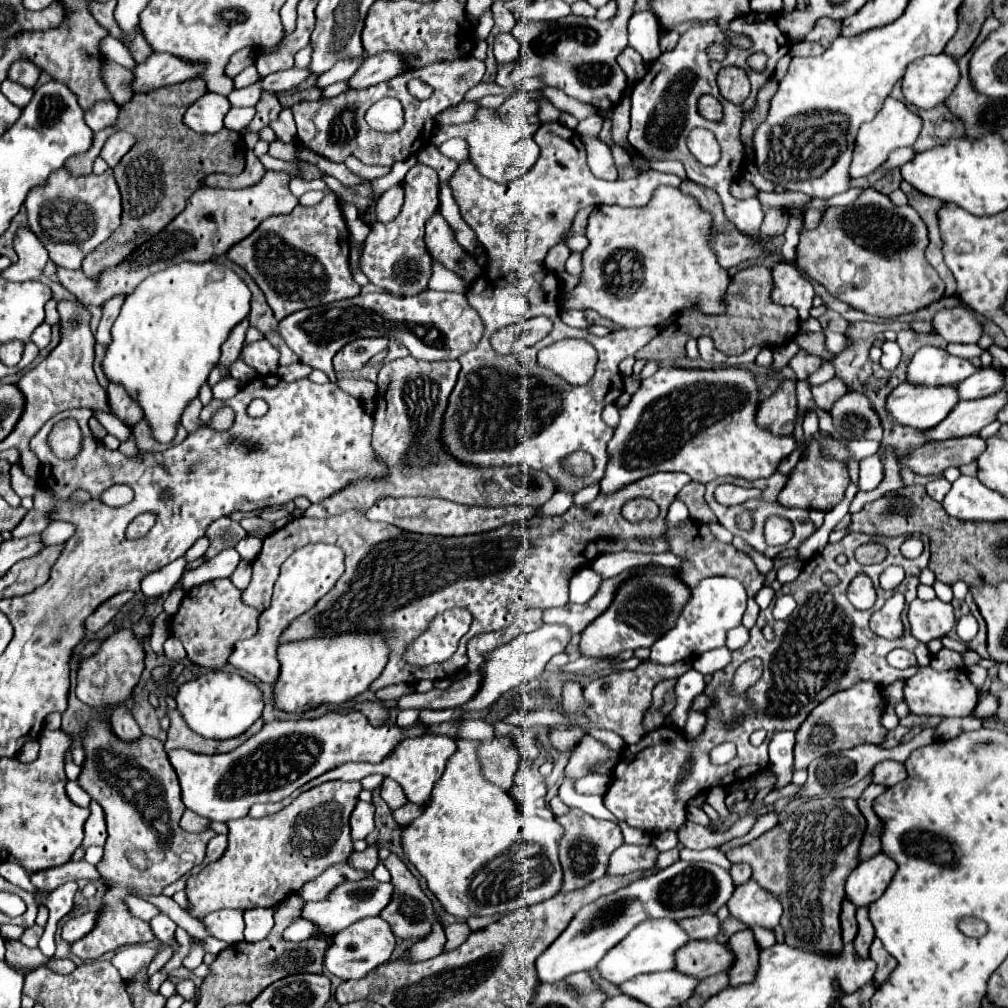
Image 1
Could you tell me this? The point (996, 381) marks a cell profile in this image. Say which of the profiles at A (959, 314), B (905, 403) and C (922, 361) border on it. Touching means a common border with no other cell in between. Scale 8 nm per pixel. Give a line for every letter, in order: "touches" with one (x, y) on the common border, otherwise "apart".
A: apart
B: touches (958, 392)
C: touches (968, 376)

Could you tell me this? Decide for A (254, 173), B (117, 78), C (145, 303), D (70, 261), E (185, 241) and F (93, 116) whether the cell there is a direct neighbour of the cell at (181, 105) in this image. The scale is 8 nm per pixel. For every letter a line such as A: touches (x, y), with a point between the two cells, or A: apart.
A: touches (226, 173)
B: touches (127, 102)
C: apart
D: touches (120, 217)
E: touches (143, 242)
F: touches (117, 117)

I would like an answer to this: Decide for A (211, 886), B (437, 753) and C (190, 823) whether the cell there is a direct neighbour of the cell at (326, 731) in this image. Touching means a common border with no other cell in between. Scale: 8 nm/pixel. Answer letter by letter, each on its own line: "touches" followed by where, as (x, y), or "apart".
A: touches (236, 818)
B: touches (381, 760)
C: touches (199, 814)

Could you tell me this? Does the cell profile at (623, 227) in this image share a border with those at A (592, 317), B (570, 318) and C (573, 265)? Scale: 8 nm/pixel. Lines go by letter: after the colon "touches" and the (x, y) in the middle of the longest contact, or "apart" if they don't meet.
A: touches (605, 317)
B: touches (573, 309)
C: touches (582, 264)

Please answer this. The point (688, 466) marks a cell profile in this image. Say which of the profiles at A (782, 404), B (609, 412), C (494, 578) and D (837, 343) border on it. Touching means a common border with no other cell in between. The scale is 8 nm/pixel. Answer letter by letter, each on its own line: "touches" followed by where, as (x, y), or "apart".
A: touches (769, 428)
B: touches (619, 419)
C: touches (647, 476)
D: apart

